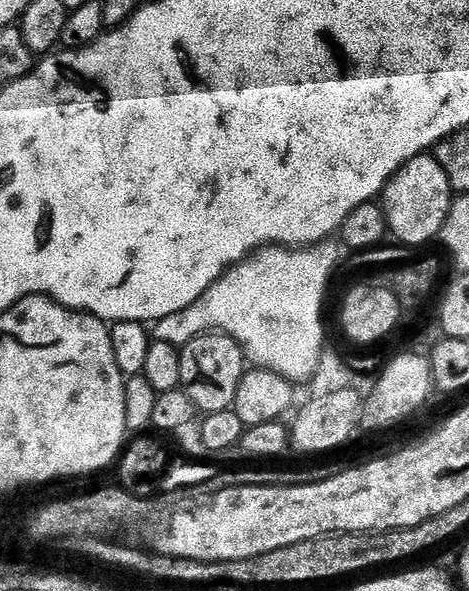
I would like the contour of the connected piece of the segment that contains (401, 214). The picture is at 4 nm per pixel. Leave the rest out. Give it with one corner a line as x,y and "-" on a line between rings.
424,155
422,157
414,157
409,159
409,163
405,163
405,167
401,167
391,176
391,181
384,187
381,194
381,204
383,213
387,216
388,230
399,241
404,241
407,245
423,245
426,241
431,241
440,236
443,231
443,224
451,210
453,200
453,190
449,179
445,175
445,171
441,167
441,163
437,163
437,159
433,155

